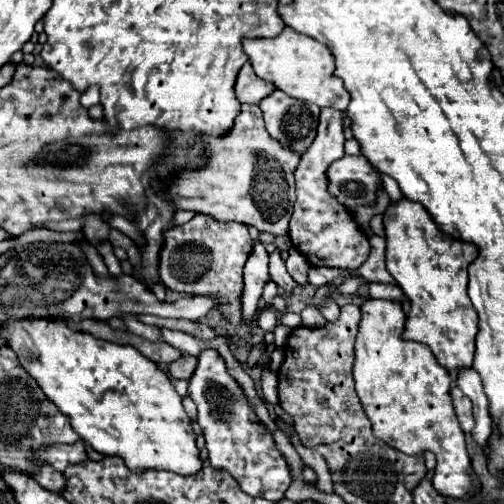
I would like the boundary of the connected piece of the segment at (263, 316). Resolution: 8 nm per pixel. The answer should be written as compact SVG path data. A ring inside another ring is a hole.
M271 309L262 310L256 320L257 327L265 331L273 331L278 322L278 315Z

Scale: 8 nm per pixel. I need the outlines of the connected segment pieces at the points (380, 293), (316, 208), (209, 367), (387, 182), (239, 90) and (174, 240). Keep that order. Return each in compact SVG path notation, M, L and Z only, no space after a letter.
M370 283L369 295L375 299L387 299L401 302L406 314L410 310L410 303L403 294L402 290L395 284Z
M322 108L320 112L318 134L312 146L306 150L306 154L302 154L300 166L296 168L296 196L298 198L294 202L288 236L294 248L308 258L310 266L356 270L366 262L370 254L368 236L360 230L352 212L346 206L338 204L338 200L330 196L328 192L328 166L334 160L344 156L342 116L344 116L342 112L336 112L330 108Z
M208 348L200 352L198 368L188 384L188 396L198 406L198 424L206 440L210 464L228 470L248 496L278 502L292 484L288 462L278 452L266 426L256 418L244 390L228 374L218 350Z
M384 176L384 190L386 190L386 194L390 196L390 204L392 204L392 202L398 202L398 200L402 198L402 192L400 192L398 184L396 184L392 178L388 178L388 176Z
M246 62L238 74L236 80L236 98L244 104L258 104L262 98L266 98L268 94L272 94L274 86L262 78L258 78L250 66L250 62Z
M196 214L190 222L172 228L160 252L160 278L166 288L192 296L214 296L224 318L238 326L242 322L242 270L252 252L246 226L236 222L220 222L206 214Z

